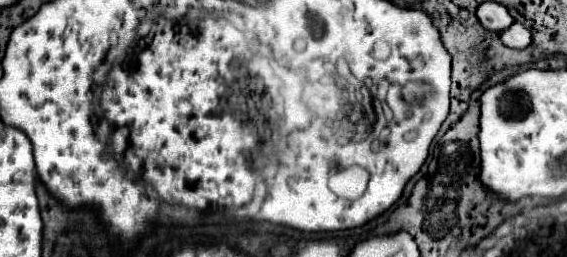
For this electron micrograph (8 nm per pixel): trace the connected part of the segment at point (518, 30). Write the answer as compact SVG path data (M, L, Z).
M514 22L512 28L506 28L504 32L498 34L500 40L508 46L508 48L518 48L518 50L524 50L532 38L530 38L530 30L526 30L520 22Z

